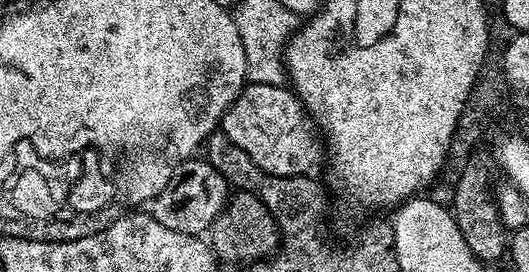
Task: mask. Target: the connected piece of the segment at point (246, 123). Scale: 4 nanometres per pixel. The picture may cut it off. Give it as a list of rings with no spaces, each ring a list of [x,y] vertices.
[[[245,84],[244,90],[225,111],[218,129],[226,135],[226,139],[230,139],[230,143],[234,143],[234,147],[238,147],[238,151],[246,151],[256,166],[275,177],[311,174],[311,169],[322,161],[322,141],[314,132],[314,122],[288,87]]]

